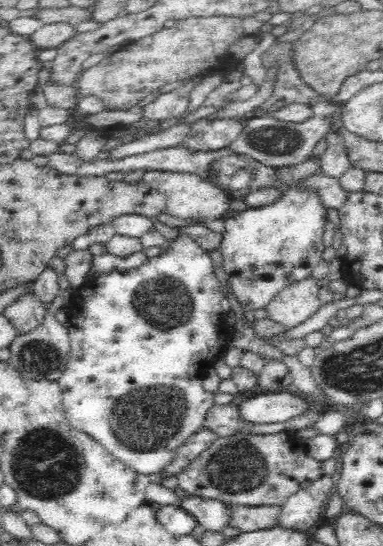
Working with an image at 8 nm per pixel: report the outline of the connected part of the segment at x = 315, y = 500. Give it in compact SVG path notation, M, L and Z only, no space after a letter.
M323 474L309 486L290 496L281 505L277 525L281 528L306 530L313 528L324 512L327 501L335 492L331 475Z

